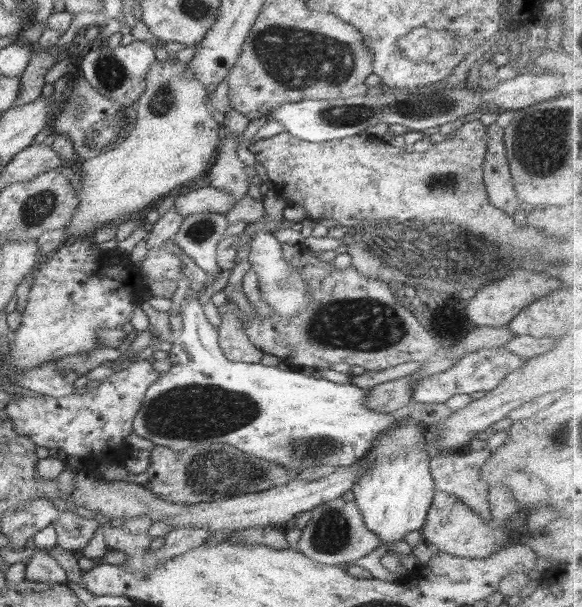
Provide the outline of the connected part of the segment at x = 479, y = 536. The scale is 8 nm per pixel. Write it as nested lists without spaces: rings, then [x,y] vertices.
[[[440,490],[434,494],[421,533],[425,543],[438,552],[465,559],[490,558],[502,547],[518,542],[519,538],[518,529],[512,529],[508,521],[485,520],[460,498]]]

